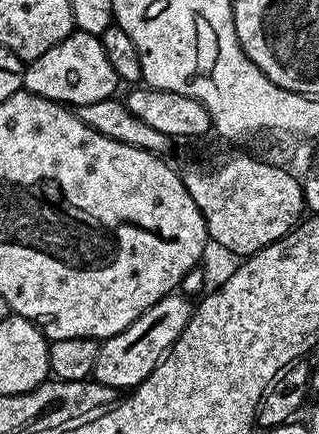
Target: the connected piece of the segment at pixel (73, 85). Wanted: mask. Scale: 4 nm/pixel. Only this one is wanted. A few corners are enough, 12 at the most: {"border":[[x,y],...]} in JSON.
{"border":[[74,29],[25,68],[24,89],[70,108],[118,93],[96,34]]}

